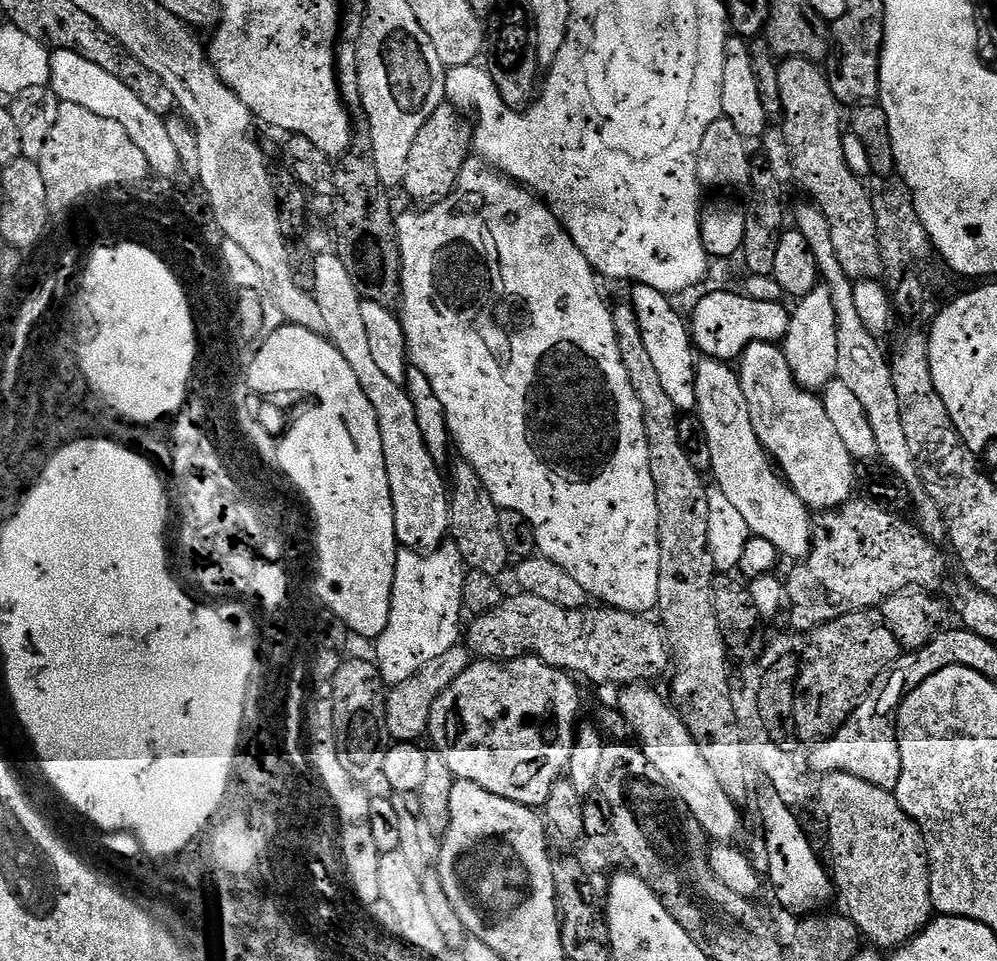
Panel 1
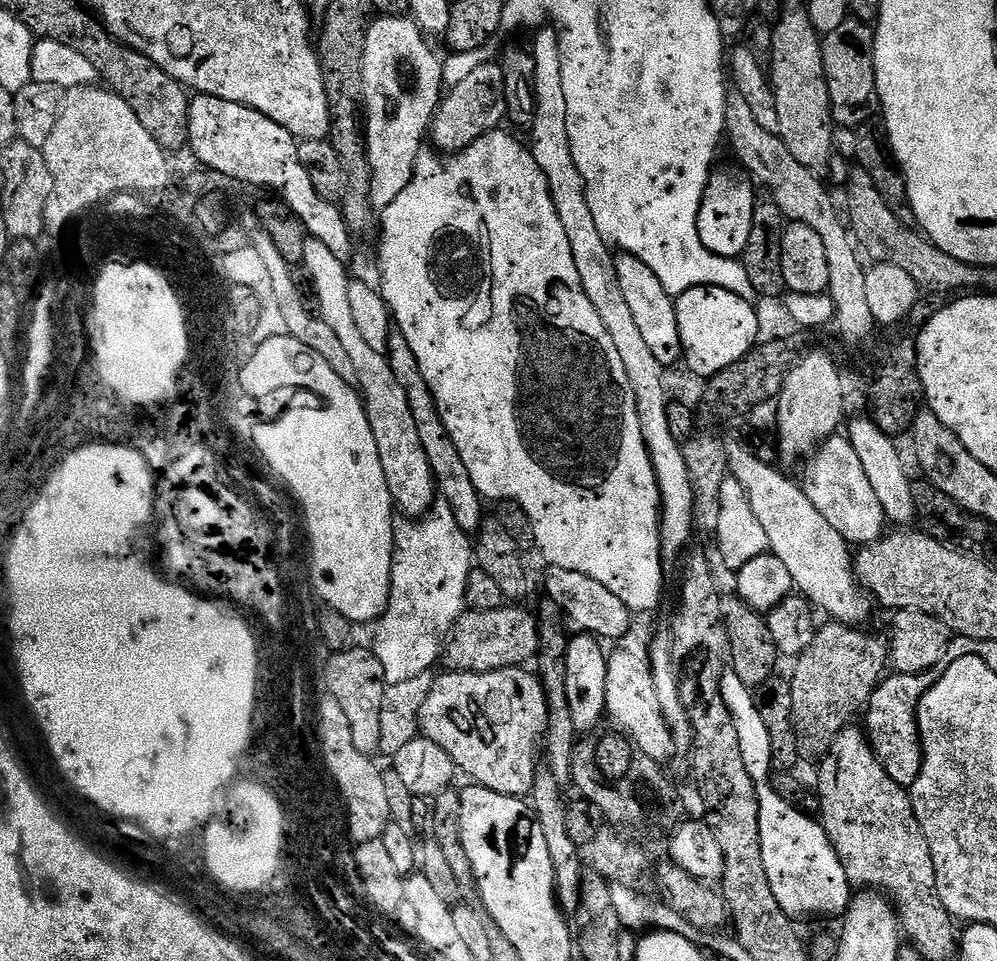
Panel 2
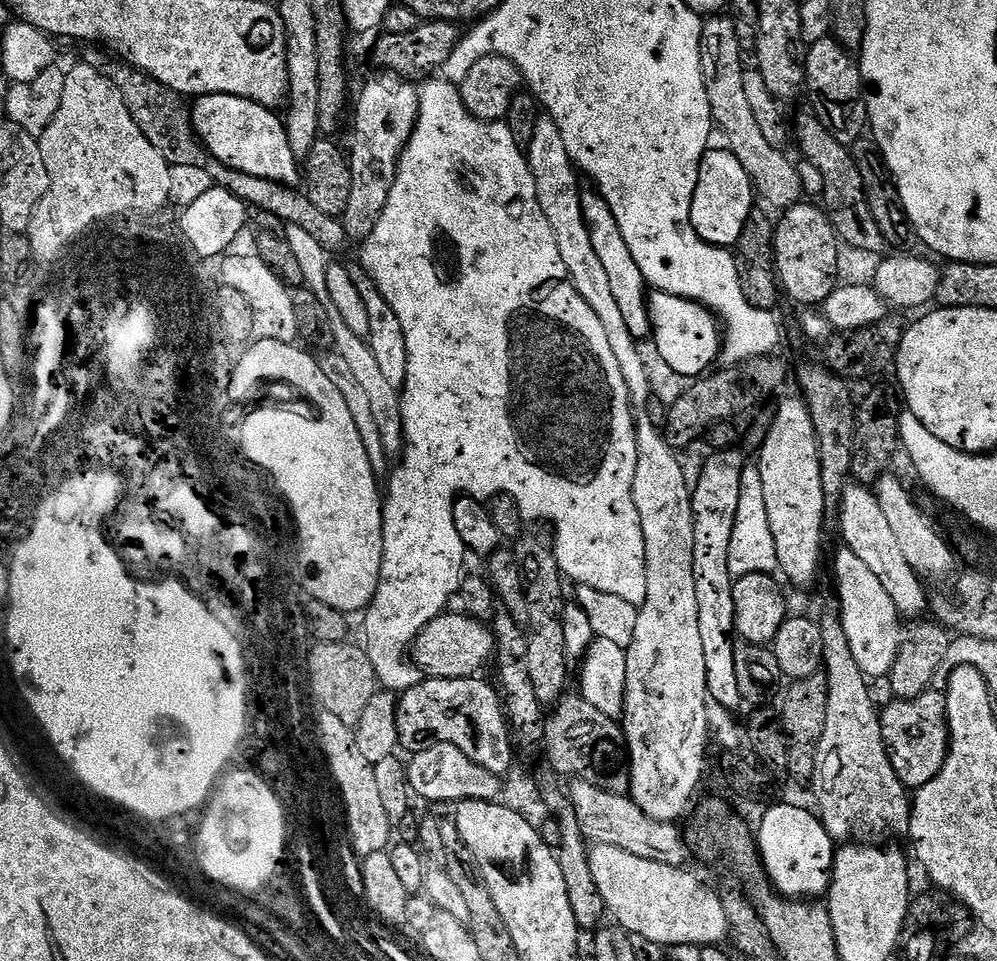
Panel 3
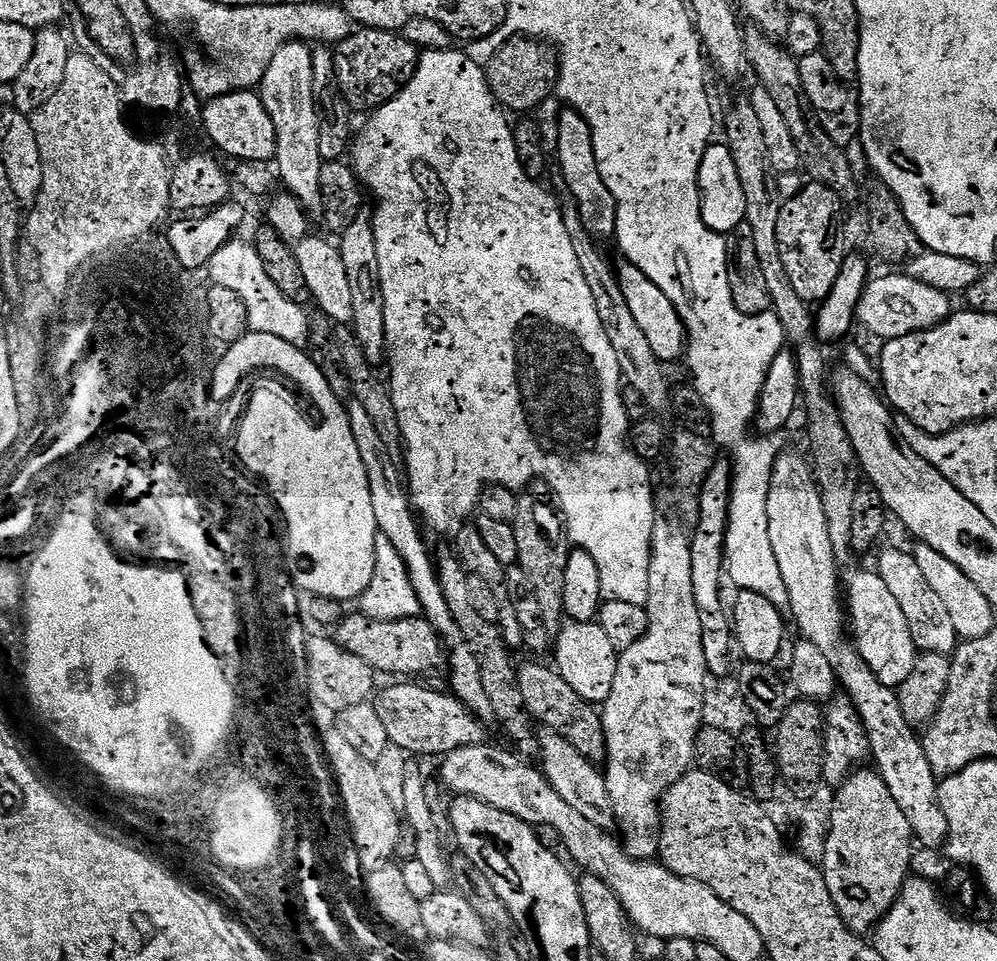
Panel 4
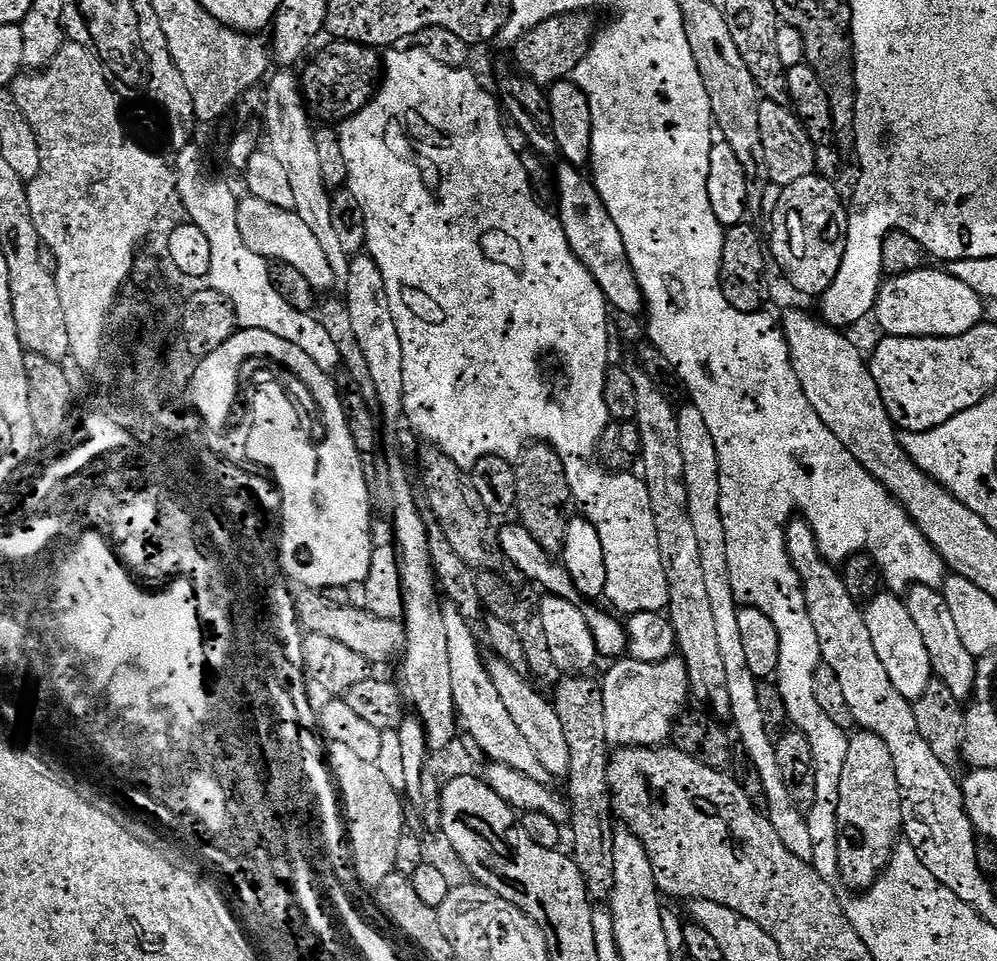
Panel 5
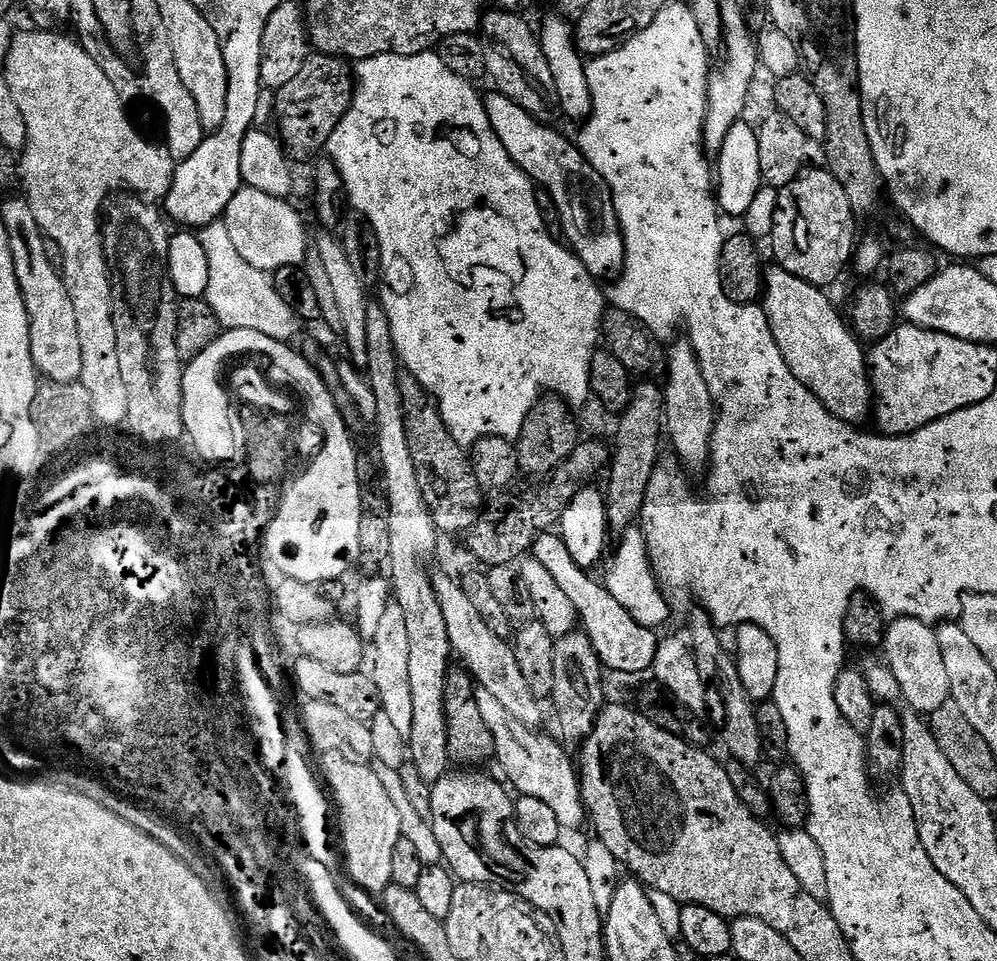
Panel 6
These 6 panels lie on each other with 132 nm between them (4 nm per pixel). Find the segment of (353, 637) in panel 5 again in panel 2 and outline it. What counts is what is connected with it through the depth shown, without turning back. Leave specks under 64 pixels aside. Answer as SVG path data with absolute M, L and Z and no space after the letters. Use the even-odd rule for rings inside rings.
M501 606L485 612L464 611L444 638L443 667L450 672L493 672L527 665L540 649L538 620L524 608Z

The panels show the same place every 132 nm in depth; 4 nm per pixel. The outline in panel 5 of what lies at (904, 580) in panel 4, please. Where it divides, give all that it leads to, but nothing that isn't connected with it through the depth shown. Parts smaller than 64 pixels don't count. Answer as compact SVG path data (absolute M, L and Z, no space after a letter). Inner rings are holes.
M913 584L906 593L906 603L910 610L910 618L914 618L914 626L922 633L922 642L926 642L926 654L930 654L930 662L935 679L945 684L961 702L967 701L976 691L977 657L966 650L966 645L958 634L954 618L950 614L950 606L946 606L946 598L940 588L931 588L921 584Z

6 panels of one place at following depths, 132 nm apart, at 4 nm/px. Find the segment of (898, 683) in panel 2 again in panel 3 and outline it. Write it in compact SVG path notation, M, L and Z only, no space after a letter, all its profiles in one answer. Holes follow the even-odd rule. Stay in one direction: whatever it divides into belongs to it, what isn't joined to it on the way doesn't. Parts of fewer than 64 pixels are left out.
M929 690L913 700L893 699L892 704L883 705L880 721L882 722L882 738L888 748L888 757L898 774L898 778L904 783L905 788L915 790L926 786L940 773L942 766L948 757L948 725L946 723L946 713L944 711L943 691Z

